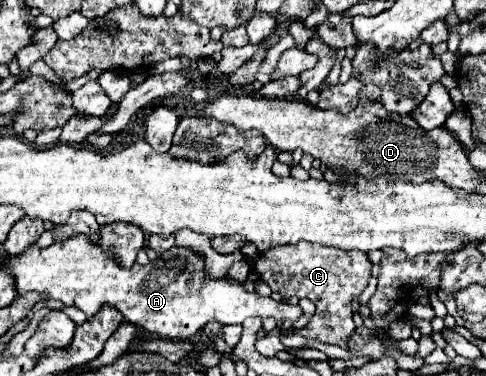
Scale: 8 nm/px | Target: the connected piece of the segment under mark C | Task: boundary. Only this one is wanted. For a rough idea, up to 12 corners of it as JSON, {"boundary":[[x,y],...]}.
{"boundary":[[300,241],[254,259],[272,292],[316,305],[294,333],[346,347],[366,253]]}

